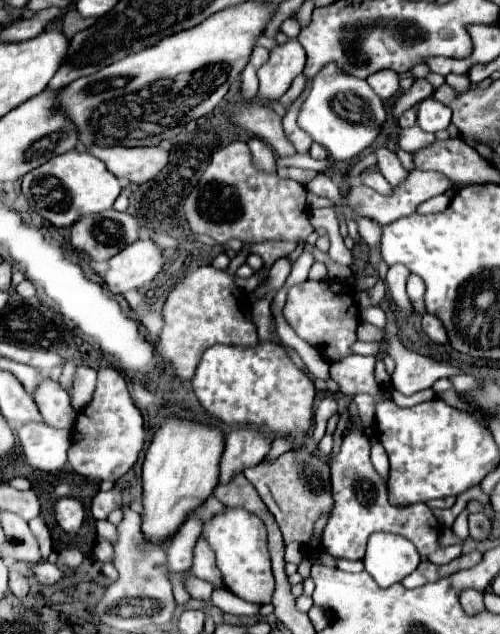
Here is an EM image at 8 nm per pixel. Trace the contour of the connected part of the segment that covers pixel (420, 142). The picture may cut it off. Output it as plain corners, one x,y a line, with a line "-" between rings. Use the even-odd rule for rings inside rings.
412,126
408,130
400,130
400,136
398,136
400,148
406,152
412,152
412,154
430,146
434,140
436,140
434,134
428,134
424,130
420,130
418,126

